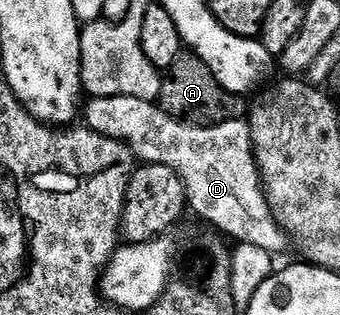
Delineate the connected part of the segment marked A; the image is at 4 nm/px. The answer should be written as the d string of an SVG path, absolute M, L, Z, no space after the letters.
M190 51L180 53L177 60L165 71L157 104L169 116L185 121L188 125L220 125L226 121L241 121L249 113L248 102L238 93L225 91L225 87L217 83L213 71L209 71L203 60Z

